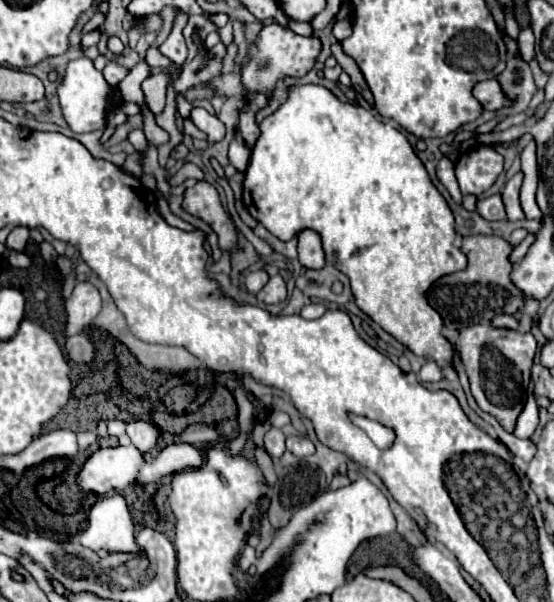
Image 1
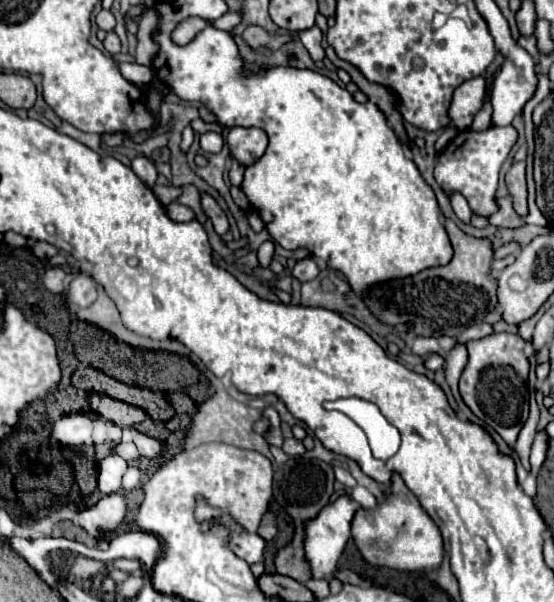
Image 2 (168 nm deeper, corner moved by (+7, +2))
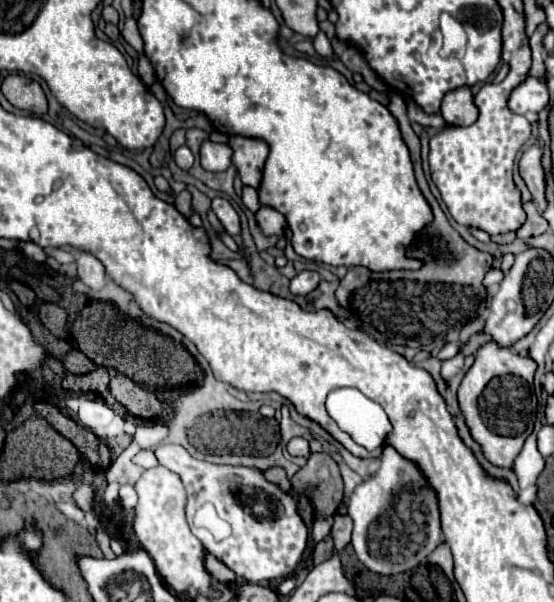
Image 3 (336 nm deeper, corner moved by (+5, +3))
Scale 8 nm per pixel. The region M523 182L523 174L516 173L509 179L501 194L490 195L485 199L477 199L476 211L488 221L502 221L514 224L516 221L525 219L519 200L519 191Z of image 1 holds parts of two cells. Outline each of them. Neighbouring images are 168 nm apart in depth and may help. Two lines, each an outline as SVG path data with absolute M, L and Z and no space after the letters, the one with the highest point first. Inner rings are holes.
M516 173L514 177L509 179L503 190L501 198L505 209L506 223L514 224L516 221L525 219L522 206L519 200L519 191L523 182L523 174Z
M501 194L490 195L485 199L477 199L476 211L488 221L506 222L505 209Z

